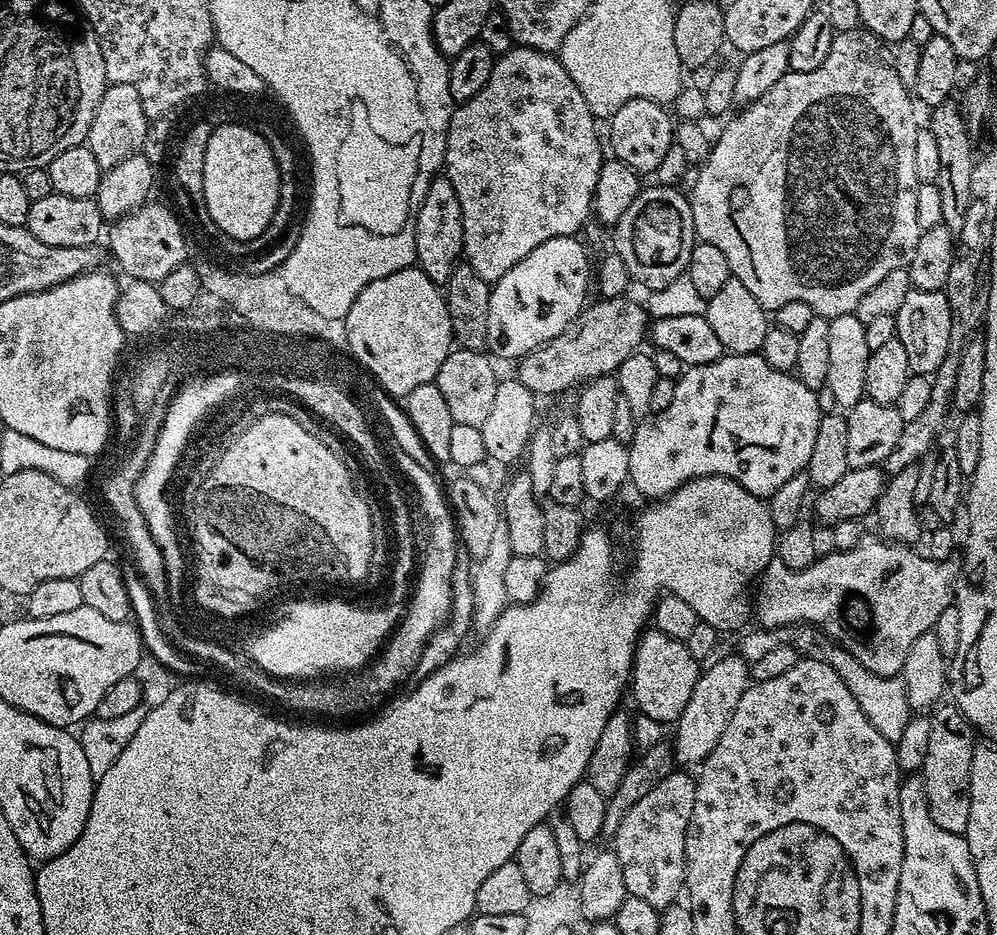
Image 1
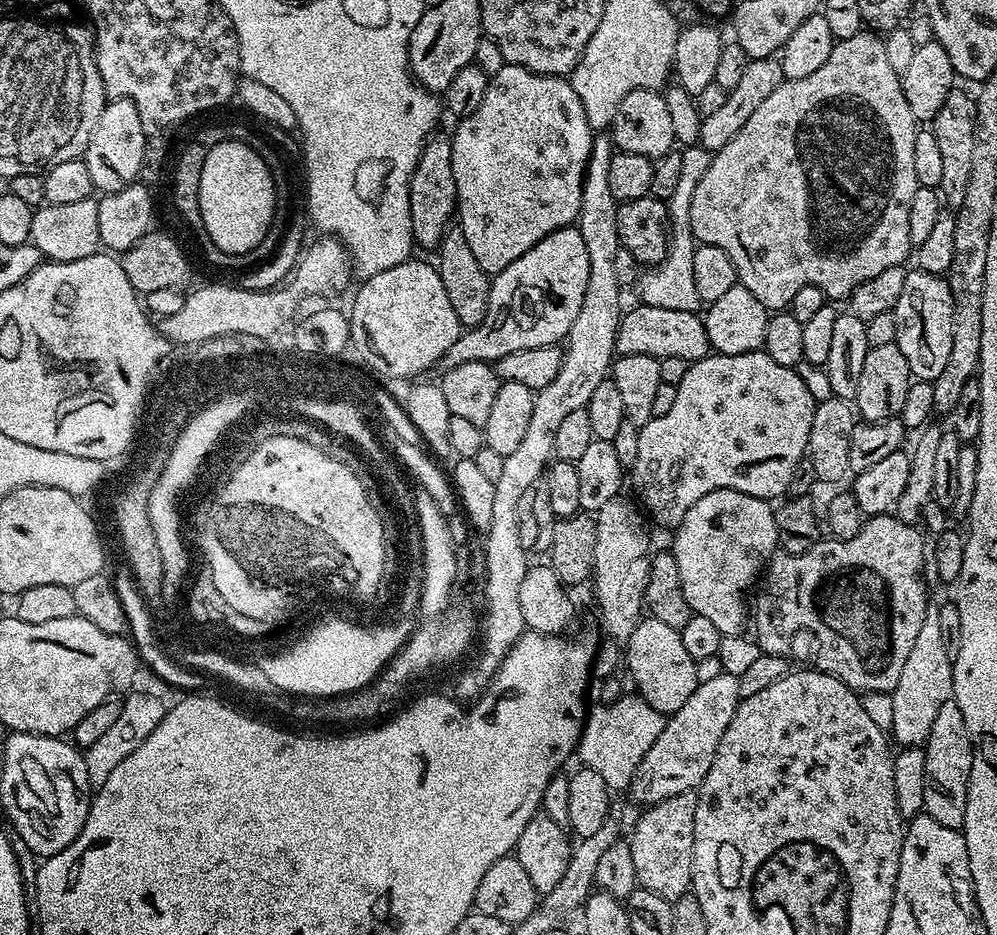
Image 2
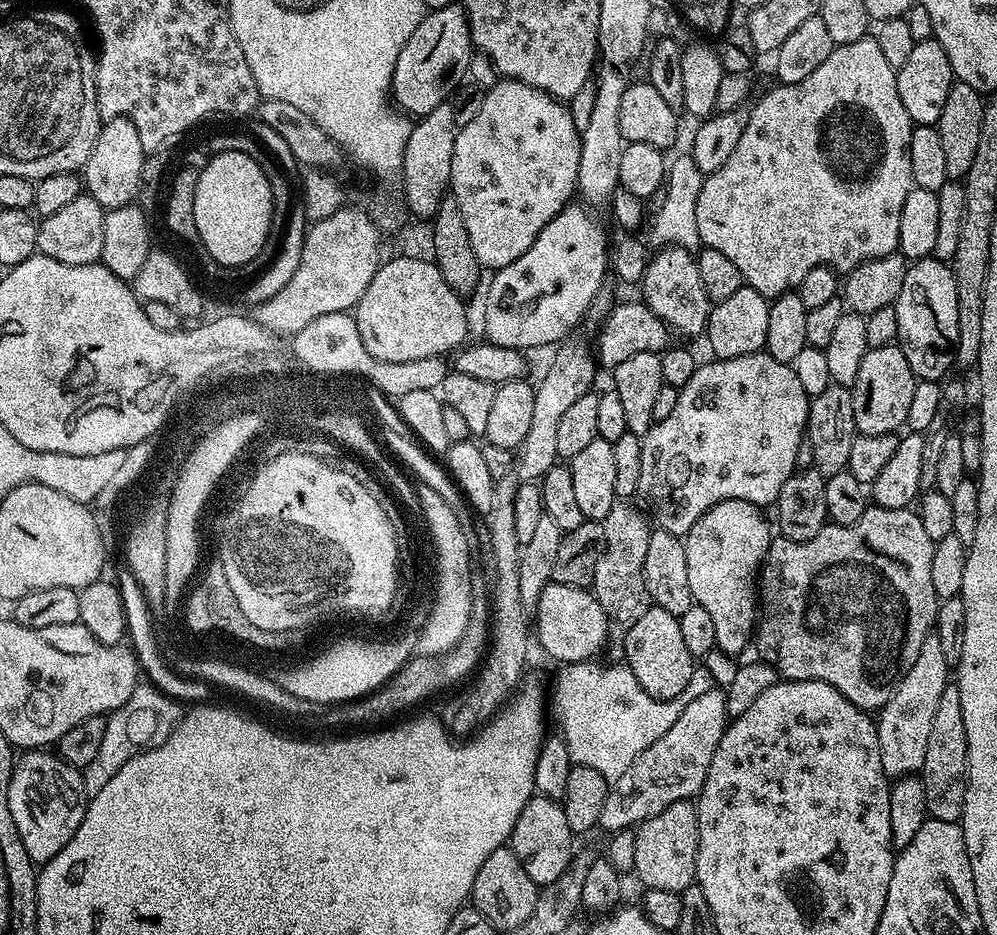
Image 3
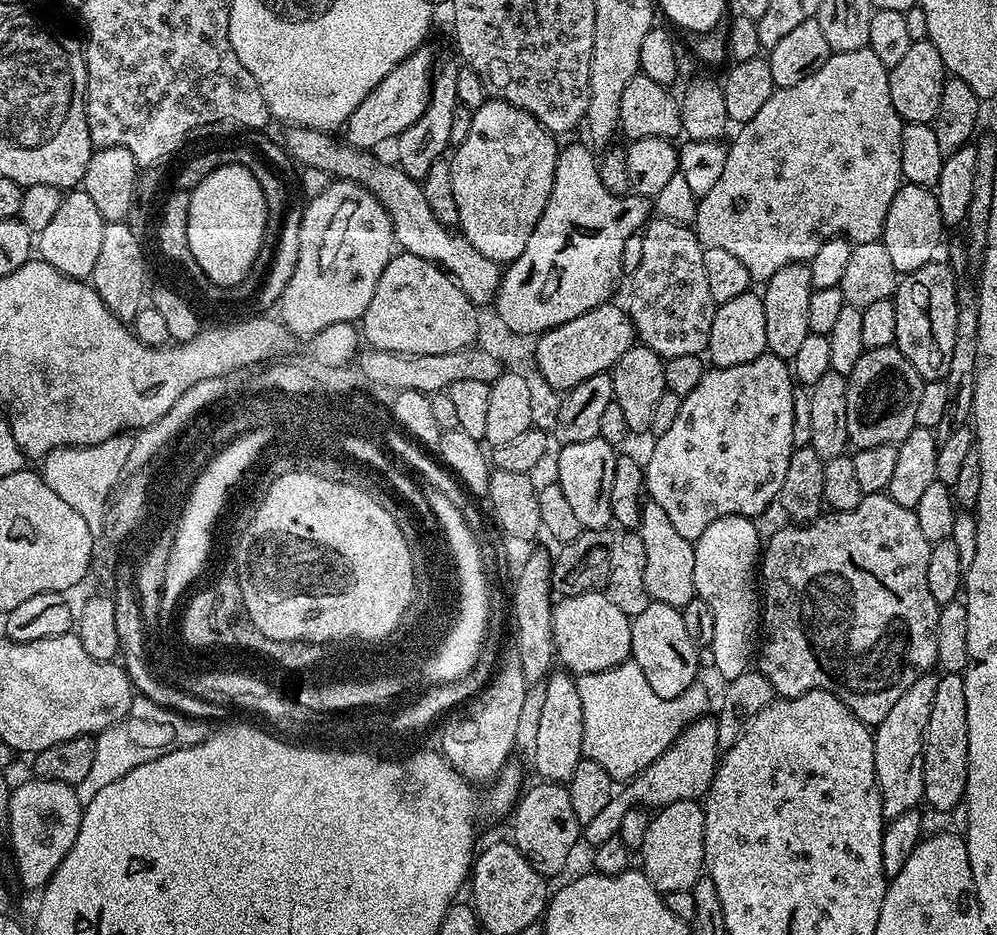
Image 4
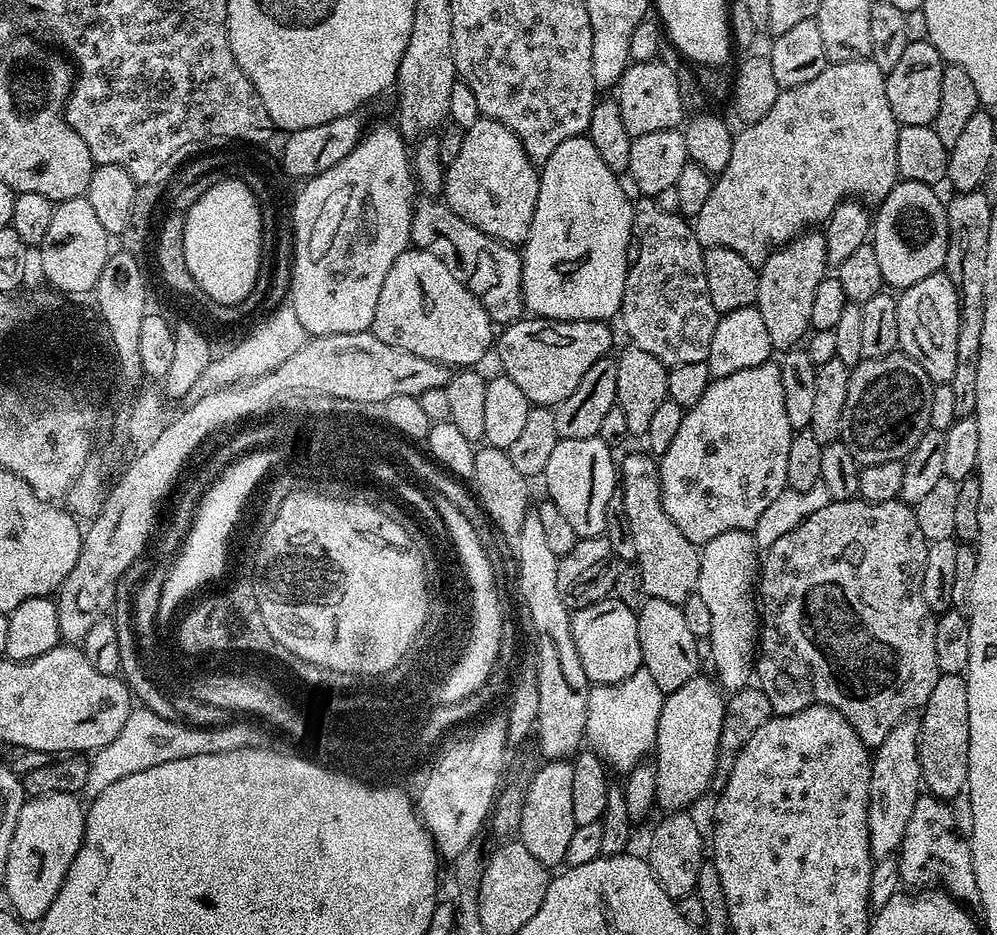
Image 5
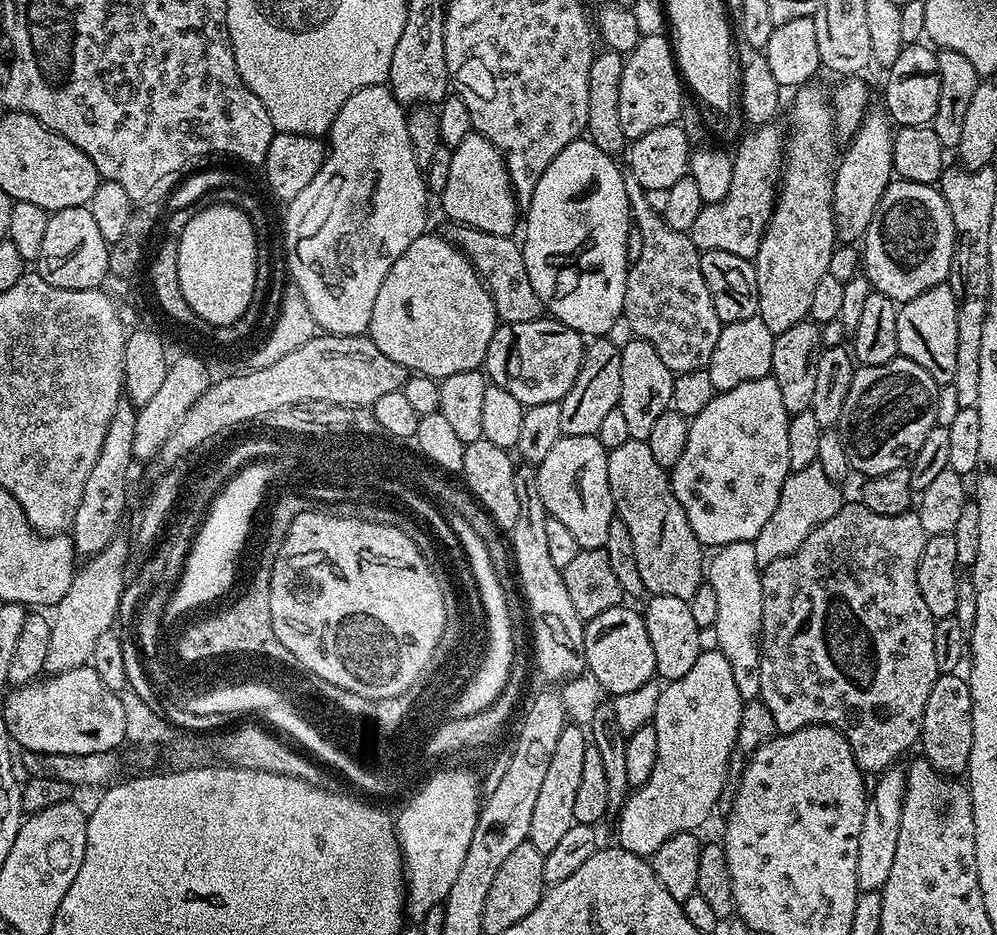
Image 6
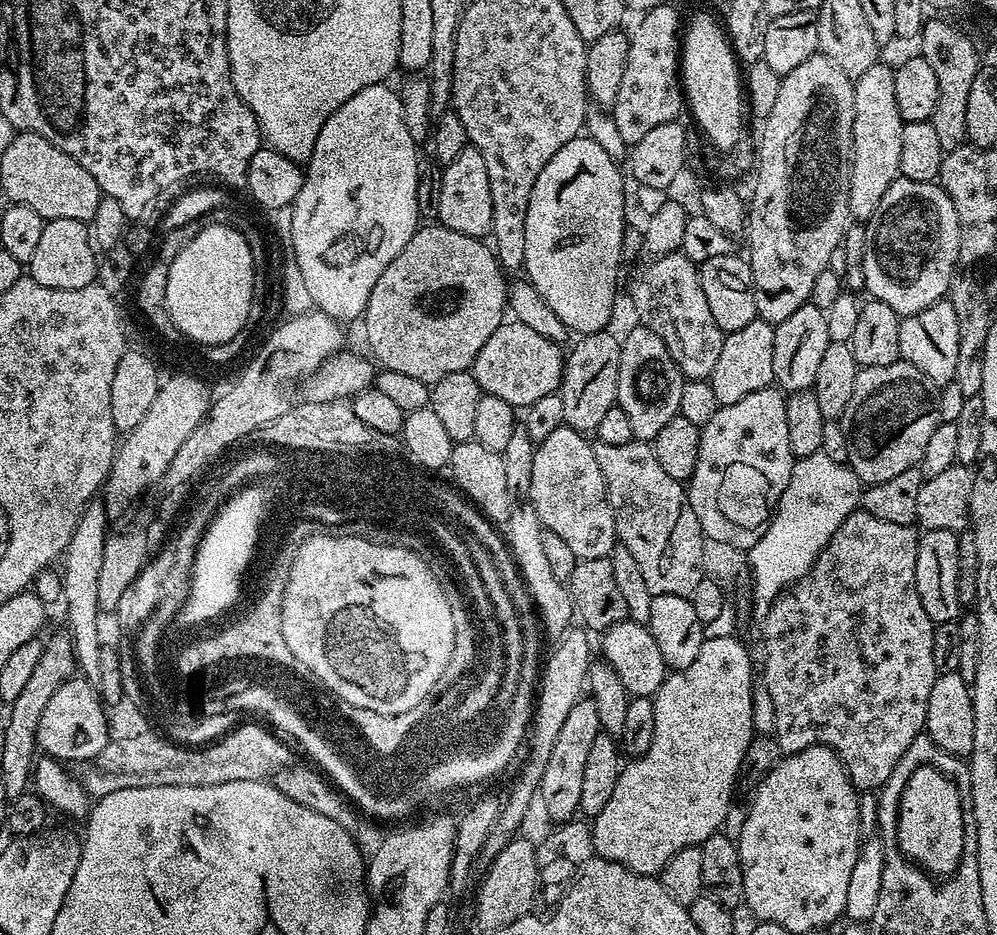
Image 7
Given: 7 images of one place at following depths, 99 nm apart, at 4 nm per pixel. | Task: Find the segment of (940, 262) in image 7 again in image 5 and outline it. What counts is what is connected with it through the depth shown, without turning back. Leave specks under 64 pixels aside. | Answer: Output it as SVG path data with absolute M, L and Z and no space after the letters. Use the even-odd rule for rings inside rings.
M900 180L875 209L870 243L874 254L878 254L878 267L889 289L909 288L944 268L948 253L948 210L936 191L931 184Z

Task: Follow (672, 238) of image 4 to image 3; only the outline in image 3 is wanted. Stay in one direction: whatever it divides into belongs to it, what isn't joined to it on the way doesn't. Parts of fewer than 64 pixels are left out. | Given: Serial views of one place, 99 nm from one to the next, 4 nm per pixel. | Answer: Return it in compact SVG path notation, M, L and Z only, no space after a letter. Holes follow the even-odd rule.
M665 245L661 247L657 255L656 253L649 259L647 269L640 283L640 290L643 290L642 296L644 303L651 312L666 324L671 331L676 331L686 336L700 335L707 329L708 315L711 312L711 300L702 289L702 280L698 275L696 259L691 251L680 246Z

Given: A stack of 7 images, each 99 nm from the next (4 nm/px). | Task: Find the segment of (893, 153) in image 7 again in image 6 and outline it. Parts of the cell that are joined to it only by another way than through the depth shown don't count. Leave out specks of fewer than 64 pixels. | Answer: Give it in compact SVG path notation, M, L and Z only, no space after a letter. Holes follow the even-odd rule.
M880 110L869 111L868 115L865 116L863 122L861 122L859 128L855 132L851 133L850 140L852 142L849 144L848 149L843 149L842 155L839 157L838 163L836 165L836 175L832 181L832 188L834 190L834 226L836 227L836 239L840 244L851 244L855 245L857 242L863 241L866 230L870 226L870 218L874 218L874 210L878 210L878 202L882 198L882 194L888 188L889 184L892 183L894 179L894 173L892 171L892 151L894 150L894 142L892 137L894 135L894 125L887 115Z

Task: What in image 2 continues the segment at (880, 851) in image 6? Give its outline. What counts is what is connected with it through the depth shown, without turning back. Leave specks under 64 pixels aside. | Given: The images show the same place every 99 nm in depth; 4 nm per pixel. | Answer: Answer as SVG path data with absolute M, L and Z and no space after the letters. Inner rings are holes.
M929 597L926 606L926 618L922 620L921 629L914 640L913 649L902 666L898 686L891 693L894 722L890 732L897 745L901 747L917 747L927 740L930 727L934 724L935 715L945 701L952 696L952 656L942 638L941 622L942 602L936 597Z

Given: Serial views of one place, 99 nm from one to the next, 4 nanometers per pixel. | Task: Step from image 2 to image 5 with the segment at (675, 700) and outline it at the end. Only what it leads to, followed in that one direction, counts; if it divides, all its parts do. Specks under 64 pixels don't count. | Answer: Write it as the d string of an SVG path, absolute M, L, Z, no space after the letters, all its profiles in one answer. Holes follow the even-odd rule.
M662 598L645 599L644 605L636 613L638 618L638 642L642 646L643 667L654 678L655 685L663 694L686 686L690 678L701 671L700 652L696 649L698 638L690 634L686 627L686 618L682 618L682 607L679 604L662 602Z

